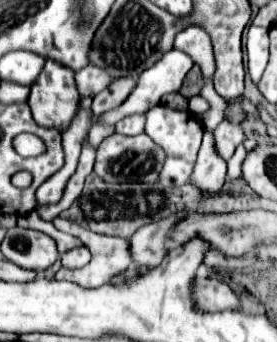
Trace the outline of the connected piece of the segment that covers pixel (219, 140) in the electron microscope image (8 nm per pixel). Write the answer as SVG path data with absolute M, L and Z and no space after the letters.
M223 120L215 128L213 136L215 136L215 148L223 160L229 160L231 154L235 152L235 148L245 140L241 126L233 126L229 120Z

